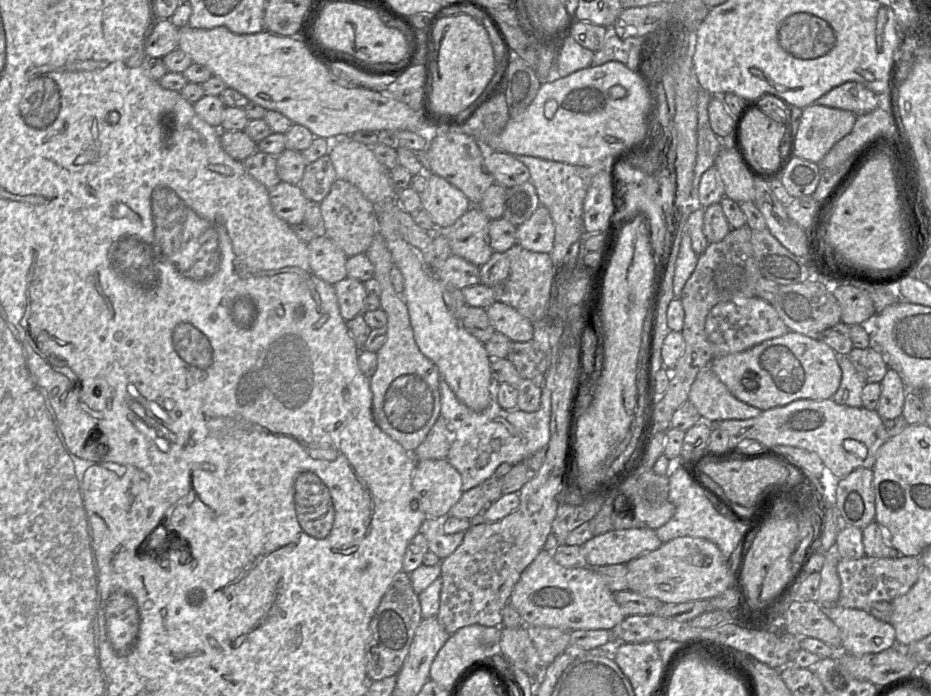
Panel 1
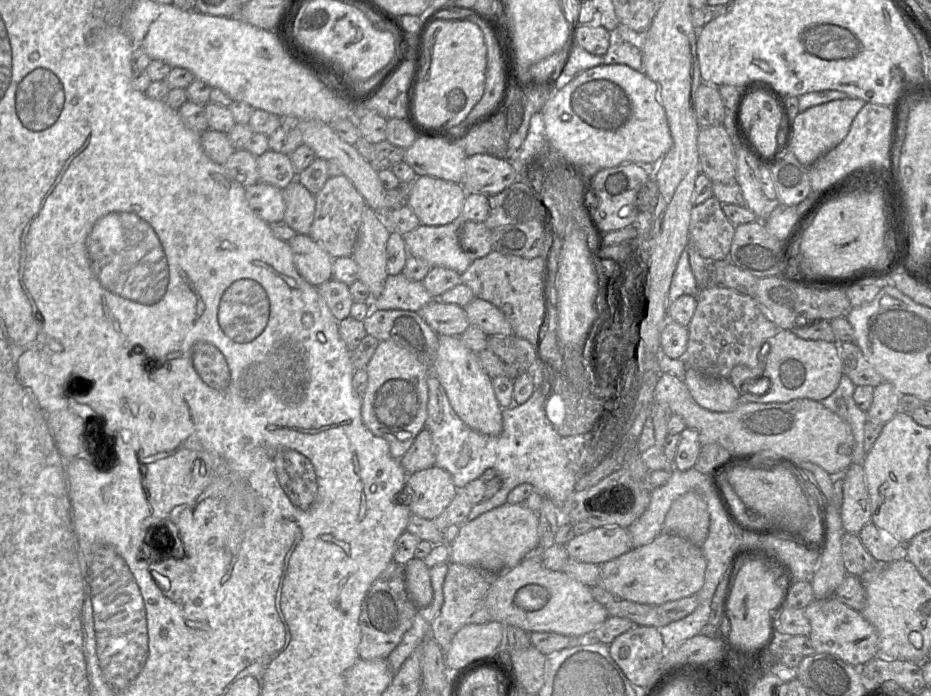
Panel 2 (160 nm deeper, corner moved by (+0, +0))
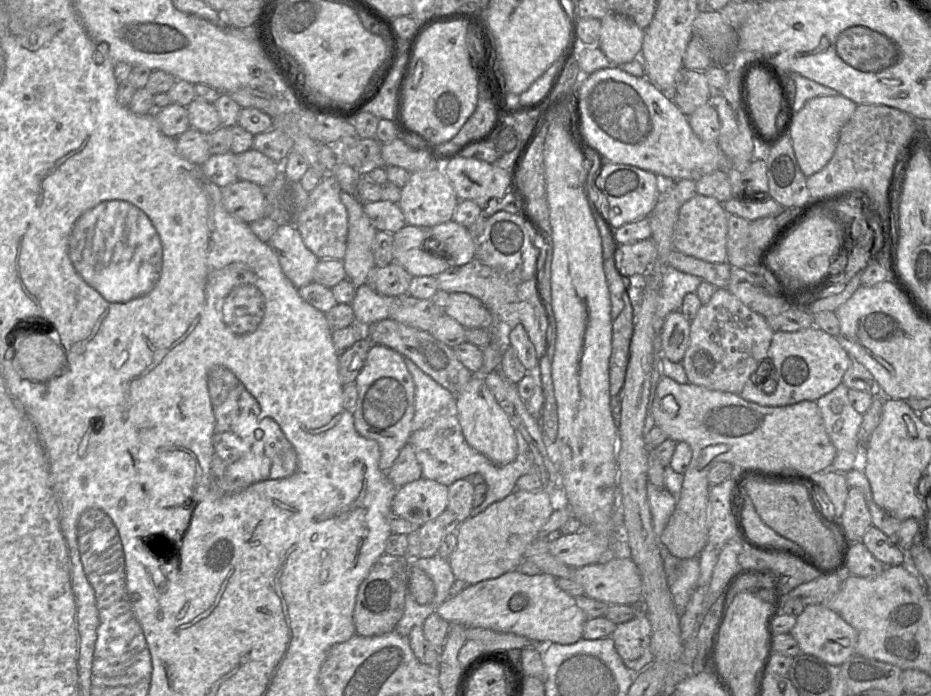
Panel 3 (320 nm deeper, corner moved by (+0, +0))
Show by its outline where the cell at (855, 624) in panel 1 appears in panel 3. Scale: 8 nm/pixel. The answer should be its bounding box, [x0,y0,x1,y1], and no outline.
[789,605,857,666]

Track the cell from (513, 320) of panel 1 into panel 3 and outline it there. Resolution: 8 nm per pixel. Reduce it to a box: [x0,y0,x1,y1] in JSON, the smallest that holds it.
[443,293,493,329]

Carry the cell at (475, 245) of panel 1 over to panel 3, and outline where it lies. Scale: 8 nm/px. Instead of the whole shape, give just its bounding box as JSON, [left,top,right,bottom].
[393,225,451,276]

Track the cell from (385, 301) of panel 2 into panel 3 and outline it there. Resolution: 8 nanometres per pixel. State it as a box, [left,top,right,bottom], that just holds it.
[351,284,394,329]

